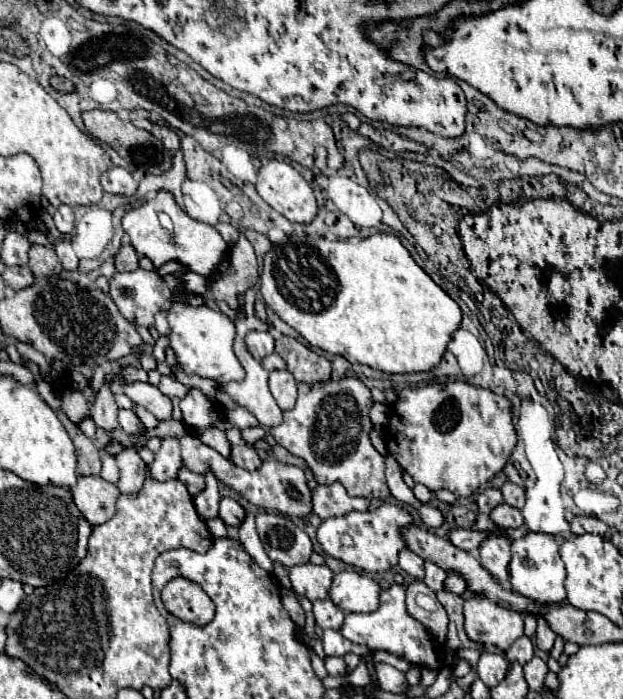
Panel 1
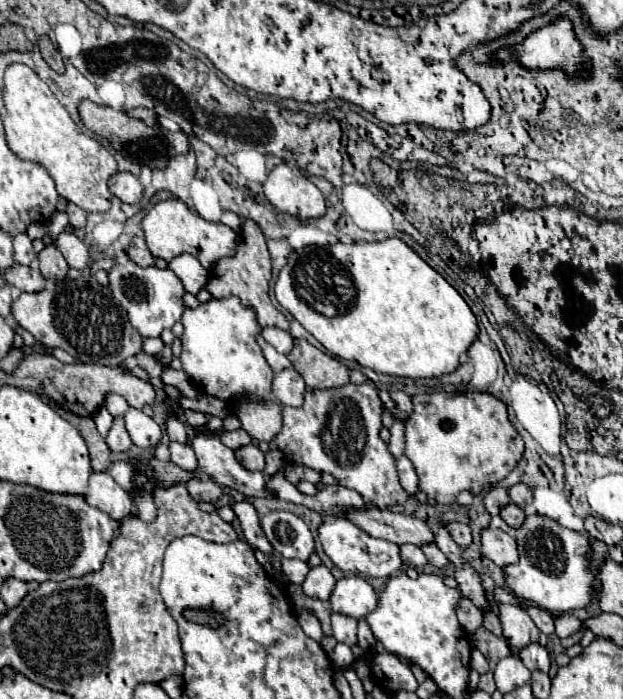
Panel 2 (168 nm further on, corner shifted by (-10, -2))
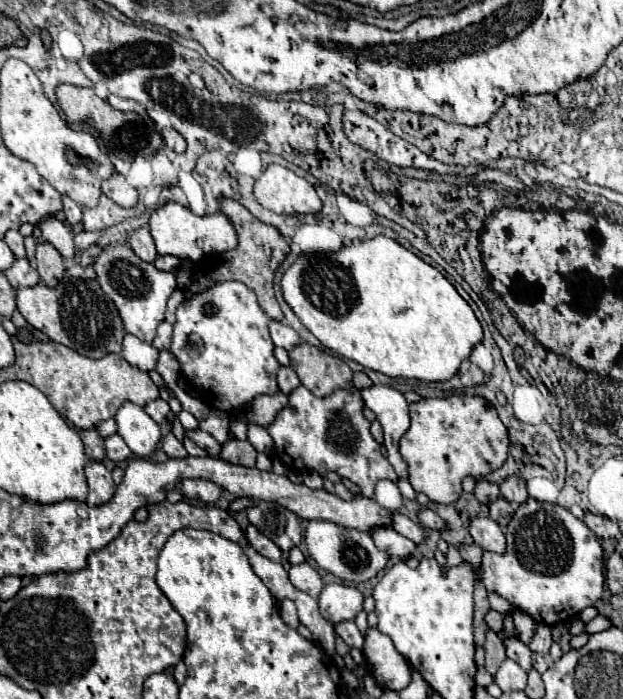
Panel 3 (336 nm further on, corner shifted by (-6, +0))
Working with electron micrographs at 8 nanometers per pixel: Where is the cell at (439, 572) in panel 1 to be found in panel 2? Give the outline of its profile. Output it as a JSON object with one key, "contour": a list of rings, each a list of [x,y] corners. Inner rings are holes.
{"contour":[[[426,545],[426,547],[422,547],[422,551],[426,553],[428,561],[430,561],[430,563],[440,571],[440,573],[446,573],[450,561],[446,559],[446,555],[444,555],[436,545]]]}

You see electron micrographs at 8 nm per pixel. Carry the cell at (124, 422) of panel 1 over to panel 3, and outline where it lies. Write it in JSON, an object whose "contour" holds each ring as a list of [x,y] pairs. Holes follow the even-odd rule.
{"contour":[[[126,401],[118,409],[114,421],[118,427],[118,435],[126,441],[136,457],[148,457],[158,447],[162,437],[160,427],[140,405]]]}

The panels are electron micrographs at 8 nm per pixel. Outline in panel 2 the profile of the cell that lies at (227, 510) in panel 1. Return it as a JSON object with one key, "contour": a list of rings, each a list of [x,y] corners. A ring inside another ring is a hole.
{"contour":[[[240,501],[240,503],[232,503],[232,511],[236,513],[240,525],[242,525],[242,531],[248,539],[248,543],[262,551],[262,553],[272,553],[272,545],[268,543],[262,527],[260,527],[260,519],[258,519],[258,511],[254,509],[252,503],[248,501]]]}

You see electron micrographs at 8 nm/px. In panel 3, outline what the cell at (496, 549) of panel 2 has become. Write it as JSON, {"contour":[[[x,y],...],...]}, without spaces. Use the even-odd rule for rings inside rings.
{"contour":[[[474,517],[474,519],[470,519],[468,531],[470,531],[472,539],[486,551],[502,553],[506,549],[506,539],[504,539],[504,533],[502,533],[500,525],[490,517]]]}

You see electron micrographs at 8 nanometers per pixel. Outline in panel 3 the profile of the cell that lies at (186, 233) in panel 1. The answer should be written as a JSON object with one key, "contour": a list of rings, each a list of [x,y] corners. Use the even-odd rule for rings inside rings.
{"contour":[[[172,201],[158,207],[150,215],[150,231],[152,231],[154,243],[156,243],[156,251],[160,255],[174,255],[180,259],[188,257],[192,261],[200,261],[204,255],[210,255],[210,253],[230,251],[238,245],[236,231],[230,225],[230,219],[226,215],[214,213],[214,215],[198,217],[190,209],[186,209],[178,203],[172,203]]]}

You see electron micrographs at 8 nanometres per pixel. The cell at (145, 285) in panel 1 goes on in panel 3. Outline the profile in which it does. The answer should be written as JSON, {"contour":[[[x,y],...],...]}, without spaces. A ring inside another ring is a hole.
{"contour":[[[128,243],[106,245],[98,255],[94,269],[102,291],[106,293],[106,297],[110,297],[110,301],[114,301],[126,333],[132,333],[138,339],[152,343],[152,339],[156,337],[156,327],[164,321],[166,301],[176,289],[176,275],[170,271],[160,271],[152,263],[142,261]]]}

